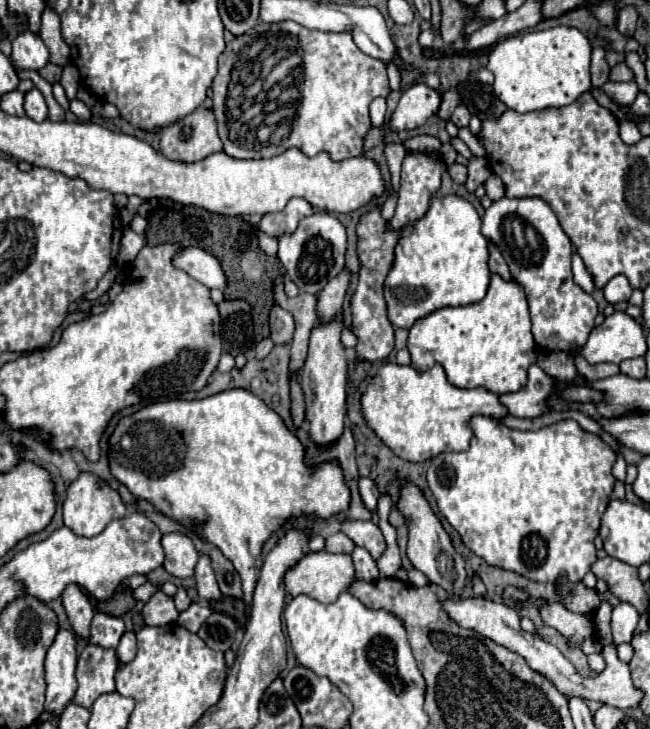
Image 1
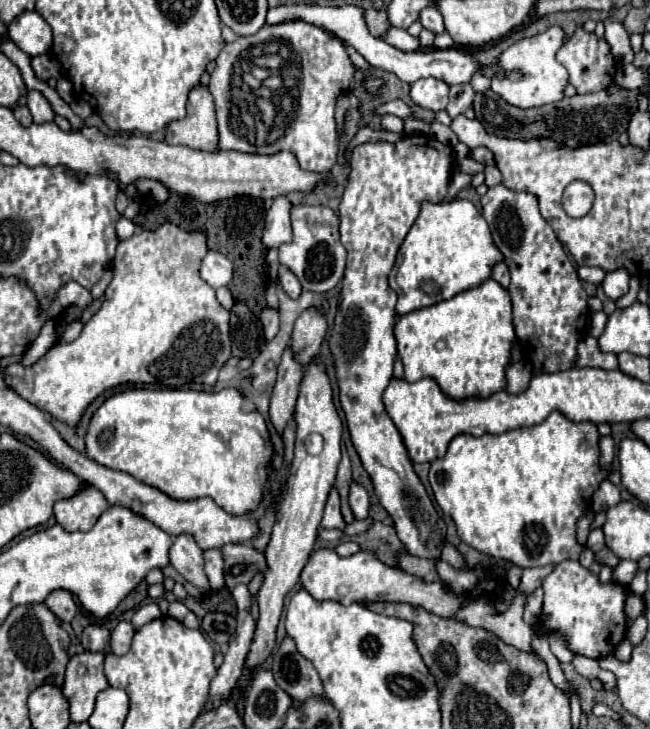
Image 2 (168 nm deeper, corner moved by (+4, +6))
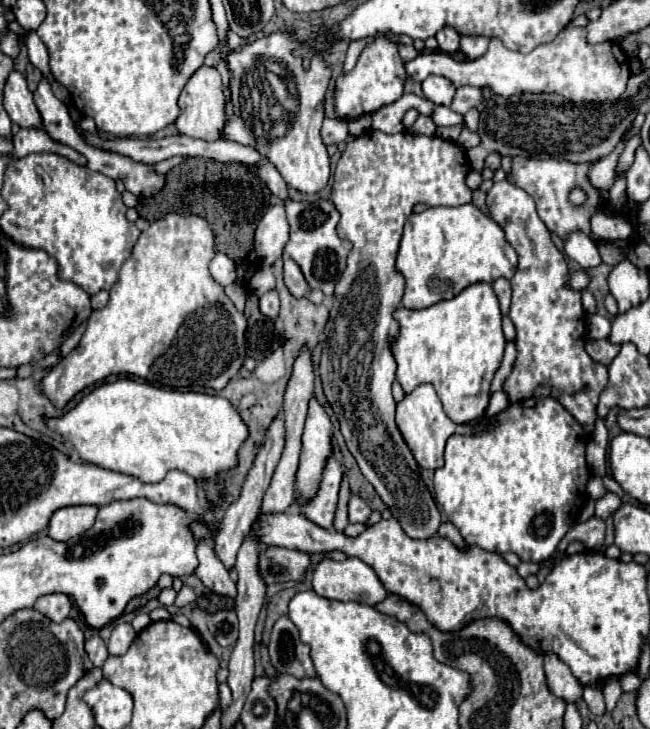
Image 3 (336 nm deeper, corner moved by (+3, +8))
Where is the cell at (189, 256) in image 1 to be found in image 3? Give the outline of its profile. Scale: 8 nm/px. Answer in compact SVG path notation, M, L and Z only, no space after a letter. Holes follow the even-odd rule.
M217 253L213 257L213 261L209 263L209 271L213 275L213 279L219 283L219 285L231 285L237 277L235 273L235 263L225 255L225 253Z

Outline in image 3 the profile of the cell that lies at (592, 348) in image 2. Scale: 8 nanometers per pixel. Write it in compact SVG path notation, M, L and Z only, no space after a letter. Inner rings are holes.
M597 339L597 341L587 341L587 353L591 359L595 359L597 363L603 363L603 365L609 365L615 355L619 353L619 345L613 345L609 343L609 339Z

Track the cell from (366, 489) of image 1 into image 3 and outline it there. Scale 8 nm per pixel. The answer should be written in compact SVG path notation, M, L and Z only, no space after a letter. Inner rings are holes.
M351 495L349 499L349 523L365 523L371 515L371 509L359 495Z

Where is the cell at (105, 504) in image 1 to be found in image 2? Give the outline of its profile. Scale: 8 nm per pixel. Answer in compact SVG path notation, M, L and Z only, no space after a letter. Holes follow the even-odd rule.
M84 487L78 495L54 505L54 517L64 531L90 531L108 509L106 497L96 487Z

